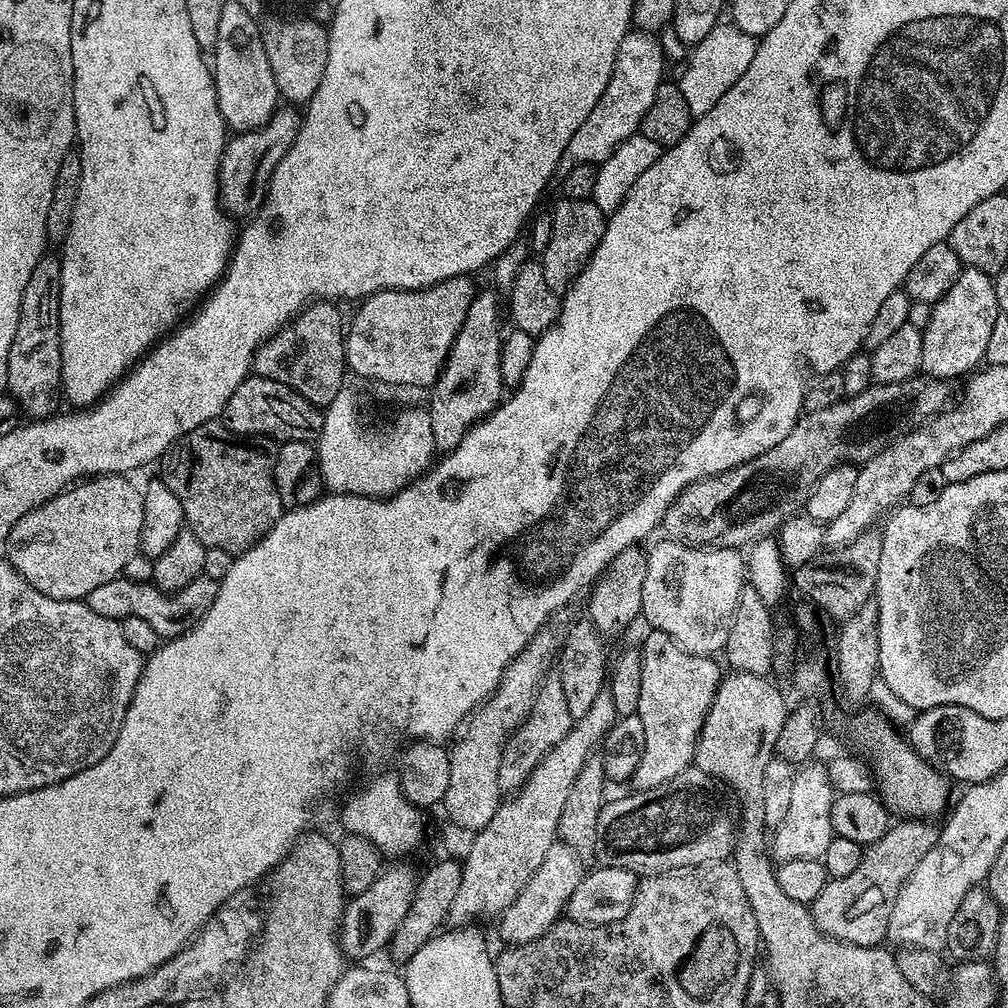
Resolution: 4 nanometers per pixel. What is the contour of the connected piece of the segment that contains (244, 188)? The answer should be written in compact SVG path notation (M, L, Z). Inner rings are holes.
M292 106L277 107L273 116L256 131L233 135L226 143L219 164L219 194L221 207L231 217L250 218L261 211L268 183L286 150L294 142L300 129L301 113Z

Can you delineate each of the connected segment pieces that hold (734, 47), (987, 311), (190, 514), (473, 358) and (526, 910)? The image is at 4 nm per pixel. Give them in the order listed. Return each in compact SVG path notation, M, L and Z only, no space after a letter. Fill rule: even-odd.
M721 22L702 38L689 52L688 65L684 73L678 77L678 83L682 90L682 98L686 98L686 106L690 106L690 114L695 118L705 116L714 106L718 106L718 98L746 74L750 61L754 59L757 37L738 30L738 26L731 22Z
M965 267L958 274L954 286L950 286L944 297L931 307L928 325L922 330L920 372L933 381L967 377L984 360L994 322L1000 317L995 279L982 270Z
M213 422L177 440L162 457L164 485L182 502L187 531L193 532L205 548L246 552L264 539L286 511L274 478L273 453L256 444L237 438L227 427Z
M477 291L476 297L470 302L466 322L452 343L444 370L430 389L432 401L427 401L426 407L430 414L430 426L434 430L437 453L453 452L465 434L501 403L500 312L502 316L501 297L499 300L492 292Z
M552 844L546 858L542 858L542 866L534 870L530 882L526 882L518 898L514 898L512 905L504 912L502 923L508 931L509 941L512 944L525 944L549 932L565 915L570 898L584 881L585 875L585 861L569 844Z

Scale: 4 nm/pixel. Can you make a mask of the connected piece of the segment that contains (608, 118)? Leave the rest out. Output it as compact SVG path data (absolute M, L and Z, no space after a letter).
M629 30L618 46L618 58L614 70L610 74L610 82L606 82L606 90L602 90L602 98L598 98L598 106L590 110L590 115L578 130L574 130L574 138L570 138L570 146L560 159L560 168L567 170L583 164L599 165L622 142L640 132L640 124L646 118L646 110L654 103L654 94L658 94L660 85L665 83L664 48L656 41L657 37L643 30Z

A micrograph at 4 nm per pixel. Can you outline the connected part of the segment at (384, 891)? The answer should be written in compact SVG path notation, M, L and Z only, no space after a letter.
M404 862L397 868L392 866L385 867L380 877L374 882L374 886L370 890L366 890L362 894L352 896L344 905L344 916L340 919L340 947L343 948L345 957L352 956L372 956L375 952L380 952L391 945L394 934L398 930L398 926L402 926L402 918L406 918L406 910L410 910L412 899L416 897L416 886L418 883L417 873L412 873L410 869L404 865Z

